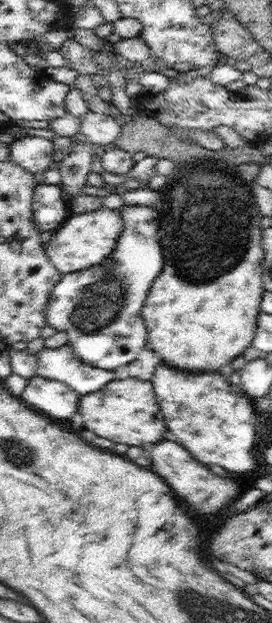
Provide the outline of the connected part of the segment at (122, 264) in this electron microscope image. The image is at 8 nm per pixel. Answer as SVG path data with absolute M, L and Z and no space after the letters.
M123 205L126 228L122 233L120 245L113 253L117 268L105 270L103 264L80 272L65 274L61 284L57 285L48 307L48 325L68 334L69 344L75 349L77 357L91 365L115 371L139 359L150 336L149 326L143 322L143 313L161 273L165 273L168 259L165 258L163 243L159 241L159 229L163 227L163 213L157 207L148 205Z

